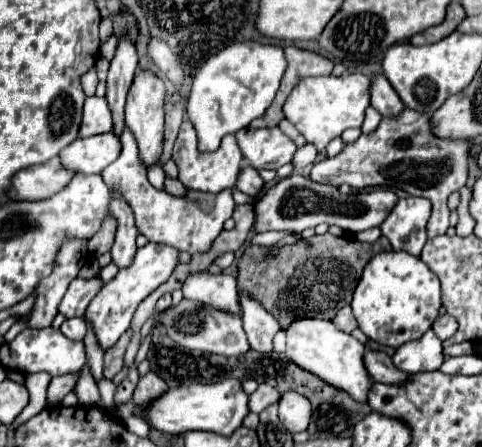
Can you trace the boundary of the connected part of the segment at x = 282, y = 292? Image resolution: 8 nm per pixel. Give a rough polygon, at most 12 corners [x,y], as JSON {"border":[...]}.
{"border":[[348,236],[248,246],[246,290],[282,328],[332,320],[390,250]]}

